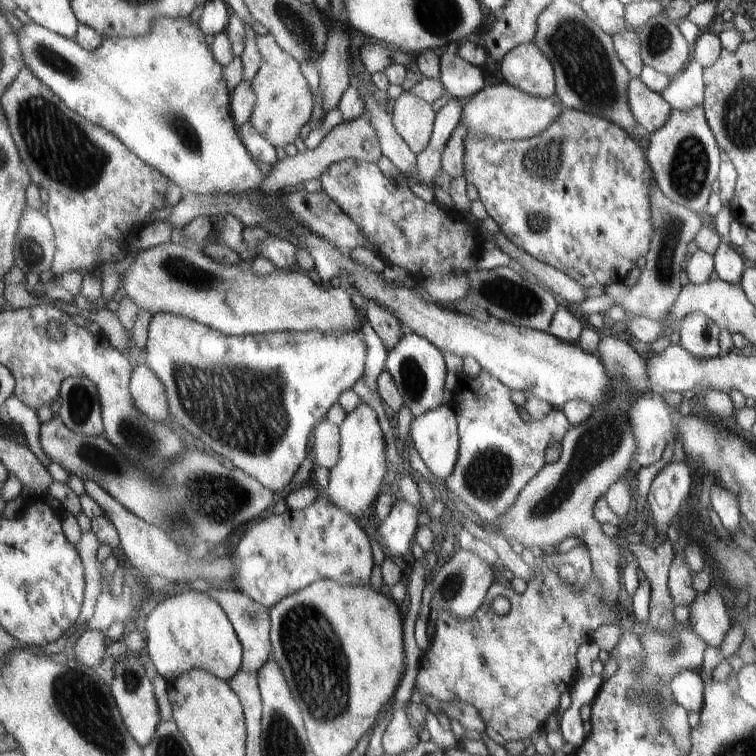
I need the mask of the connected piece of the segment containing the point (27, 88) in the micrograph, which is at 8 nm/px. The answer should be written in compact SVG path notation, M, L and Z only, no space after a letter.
M23 68L15 83L5 92L3 108L7 112L7 120L11 120L11 134L19 144L19 152L23 162L29 166L34 183L48 191L47 216L54 228L57 246L52 267L55 275L61 276L69 270L82 273L82 270L87 272L92 268L101 268L104 264L103 244L107 240L128 243L127 235L133 240L138 228L151 222L153 212L167 206L166 193L171 185L167 176L146 164L109 130L89 122L68 108L29 68Z

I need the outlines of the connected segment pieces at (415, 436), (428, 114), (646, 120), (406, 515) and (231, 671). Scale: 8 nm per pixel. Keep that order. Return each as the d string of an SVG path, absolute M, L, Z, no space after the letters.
M444 404L437 410L427 412L421 417L417 416L417 418L412 419L410 424L410 434L414 448L430 472L439 479L449 480L449 476L453 474L457 466L461 446L458 414L454 412L454 409Z
M405 91L395 100L392 116L399 135L414 154L419 156L430 147L437 116L425 100Z
M631 77L625 86L627 108L635 123L648 133L658 130L669 117L669 104L660 94L645 86L638 77Z
M405 500L395 504L389 517L378 528L381 546L386 555L402 557L409 554L420 528L417 522L419 516L419 510Z
M190 589L189 592L170 597L159 603L146 618L145 631L147 636L147 653L158 674L167 684L179 680L183 674L191 670L206 669L215 676L231 681L243 668L244 646L235 633L234 625L219 602L215 602L205 592Z

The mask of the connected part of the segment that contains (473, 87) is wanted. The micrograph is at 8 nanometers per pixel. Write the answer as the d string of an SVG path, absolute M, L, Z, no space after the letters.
M442 51L440 68L443 86L457 100L469 100L486 88L481 67L463 60L457 53Z

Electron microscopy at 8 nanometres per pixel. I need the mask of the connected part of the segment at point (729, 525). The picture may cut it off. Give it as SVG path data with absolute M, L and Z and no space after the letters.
M712 484L709 489L709 502L709 506L714 509L722 527L729 535L733 535L742 527L742 520L739 515L739 504L737 504L737 500L735 500L733 494Z

